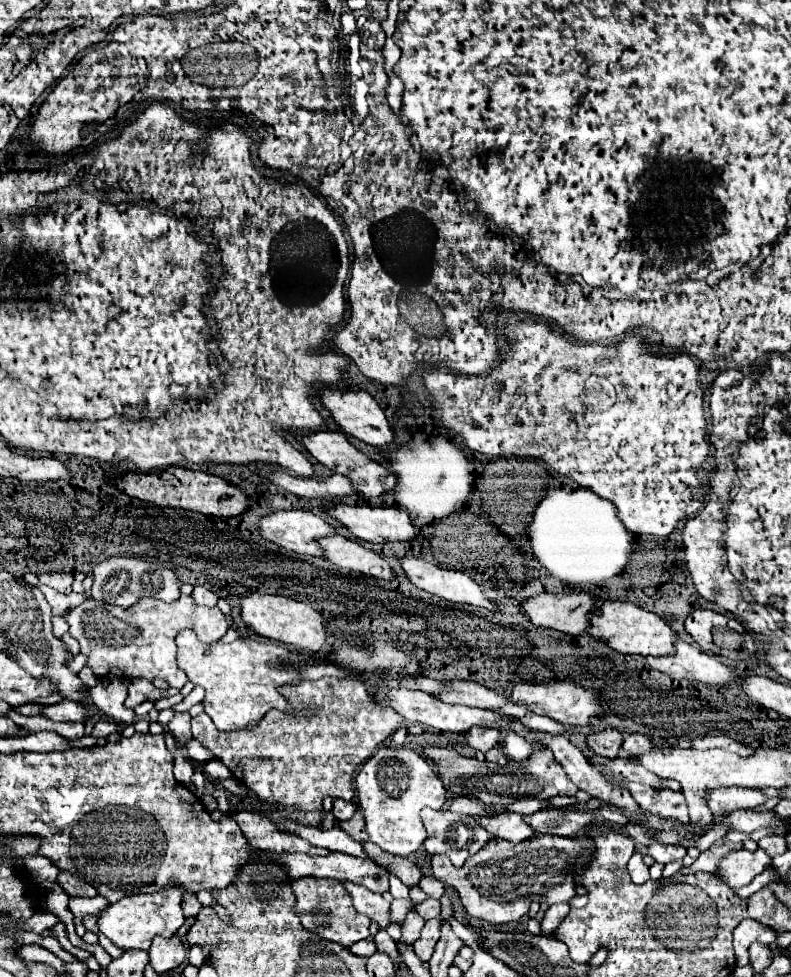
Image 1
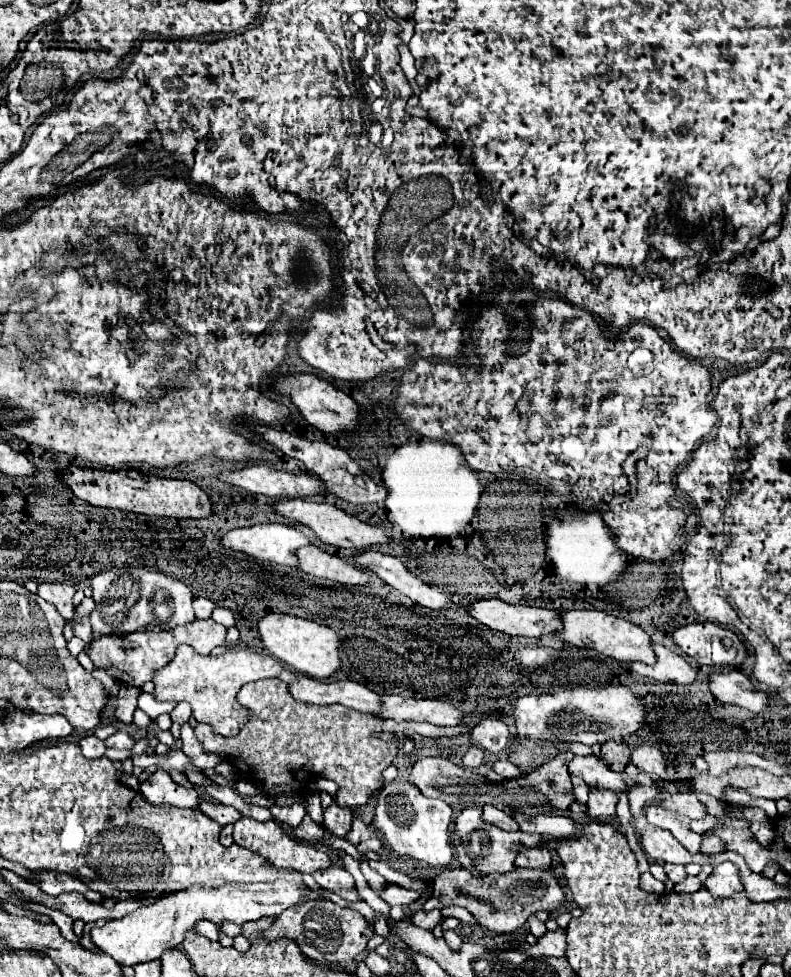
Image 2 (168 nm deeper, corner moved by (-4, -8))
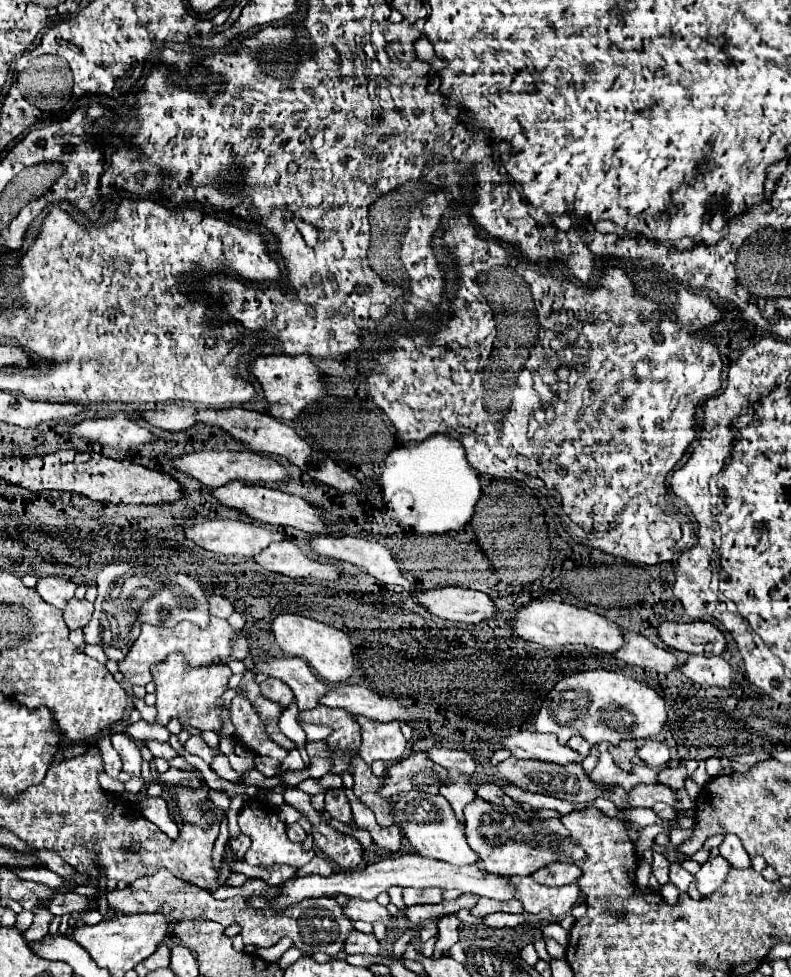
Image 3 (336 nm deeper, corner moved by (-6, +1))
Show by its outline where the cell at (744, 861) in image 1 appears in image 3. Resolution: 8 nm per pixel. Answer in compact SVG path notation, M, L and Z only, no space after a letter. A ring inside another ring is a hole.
M715 857L715 859L709 859L701 865L701 871L695 875L697 879L697 889L699 893L705 897L705 895L711 895L713 891L721 889L725 885L725 879L729 875L733 867L729 865L729 861L725 857Z

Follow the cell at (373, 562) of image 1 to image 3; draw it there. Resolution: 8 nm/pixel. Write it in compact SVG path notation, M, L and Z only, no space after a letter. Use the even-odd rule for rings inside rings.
M285 539L281 543L269 545L261 555L255 557L257 563L265 571L281 573L289 577L317 577L317 579L339 579L343 571L339 569L339 563L331 561L313 561L291 541Z

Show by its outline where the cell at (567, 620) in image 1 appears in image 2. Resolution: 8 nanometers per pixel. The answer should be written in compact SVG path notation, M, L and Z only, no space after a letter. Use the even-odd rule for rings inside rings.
M475 600L467 606L467 616L475 618L483 626L505 632L509 636L539 638L555 634L563 628L557 610L533 608L533 606L511 606L501 600Z

